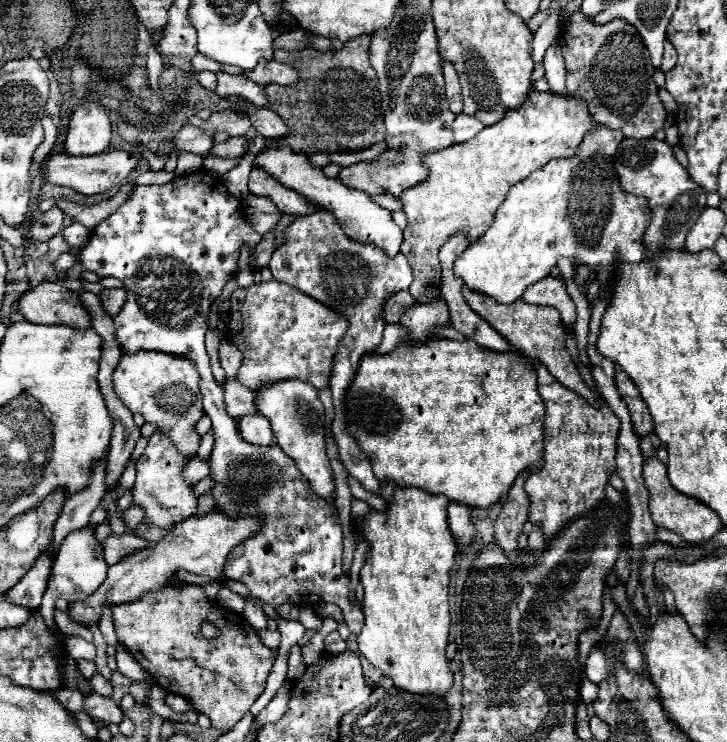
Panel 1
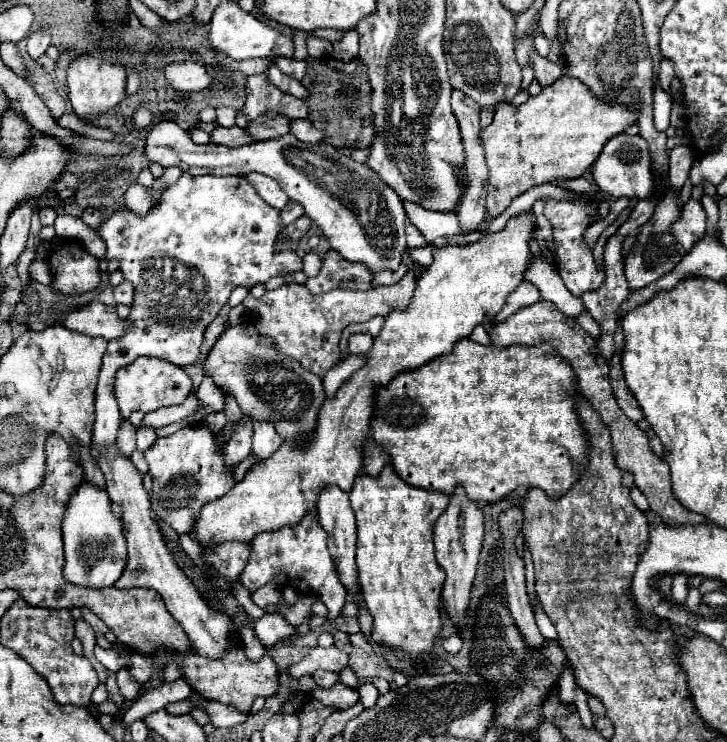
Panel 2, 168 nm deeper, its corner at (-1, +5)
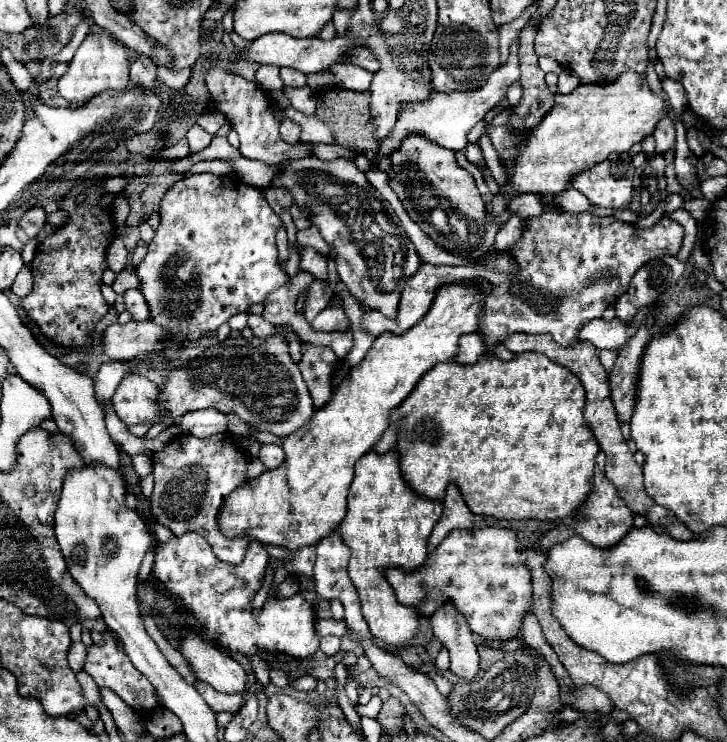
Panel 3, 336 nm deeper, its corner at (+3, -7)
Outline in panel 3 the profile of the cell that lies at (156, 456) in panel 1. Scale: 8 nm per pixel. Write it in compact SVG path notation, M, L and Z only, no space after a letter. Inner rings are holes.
M231 432L213 434L207 438L197 438L191 434L181 434L173 438L165 450L153 456L153 476L155 490L151 496L151 514L163 526L171 528L173 534L197 532L215 550L215 556L227 564L241 564L245 558L245 548L249 538L227 538L219 530L219 510L225 498L247 478L247 454L235 444Z

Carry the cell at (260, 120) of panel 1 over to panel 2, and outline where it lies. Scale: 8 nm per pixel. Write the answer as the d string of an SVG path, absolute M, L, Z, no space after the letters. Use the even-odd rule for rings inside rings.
M291 120L291 134L307 144L317 144L323 140L323 132L319 132L309 120Z

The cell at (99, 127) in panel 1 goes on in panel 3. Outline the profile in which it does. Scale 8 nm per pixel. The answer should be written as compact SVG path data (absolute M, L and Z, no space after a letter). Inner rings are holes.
M105 32L87 34L87 38L77 48L77 52L71 60L67 74L59 78L59 94L71 106L81 106L105 90L125 90L127 86L129 86L129 54L127 54L127 48Z

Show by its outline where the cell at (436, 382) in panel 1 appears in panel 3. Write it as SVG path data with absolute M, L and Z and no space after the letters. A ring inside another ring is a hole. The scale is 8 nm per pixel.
M525 352L519 354L517 358L505 362L495 356L481 356L475 364L457 364L457 362L445 362L437 364L421 376L413 392L407 396L407 400L391 414L391 422L399 424L399 434L397 434L397 448L401 454L401 472L407 480L407 484L421 496L431 498L431 500L443 500L445 488L449 482L455 482L463 494L465 504L473 514L479 516L491 516L499 520L541 520L541 522L561 522L587 500L589 492L593 490L593 464L595 456L599 454L599 444L589 428L589 424L583 418L583 404L585 404L585 390L581 380L565 366L559 366L551 362L545 354L537 352Z

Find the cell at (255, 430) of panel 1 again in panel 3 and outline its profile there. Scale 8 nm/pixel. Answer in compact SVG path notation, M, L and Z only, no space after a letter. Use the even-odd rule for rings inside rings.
M265 444L261 448L261 454L259 454L259 460L267 466L267 468L279 468L285 460L285 452L281 446L273 446L273 444Z

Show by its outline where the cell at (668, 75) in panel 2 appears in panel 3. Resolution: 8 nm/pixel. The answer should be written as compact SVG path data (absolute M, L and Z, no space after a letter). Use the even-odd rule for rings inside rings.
M665 116L665 118L657 124L657 128L655 128L655 132L653 132L653 138L655 138L655 144L657 144L655 152L661 154L661 156L675 148L675 124L669 120L669 116Z

